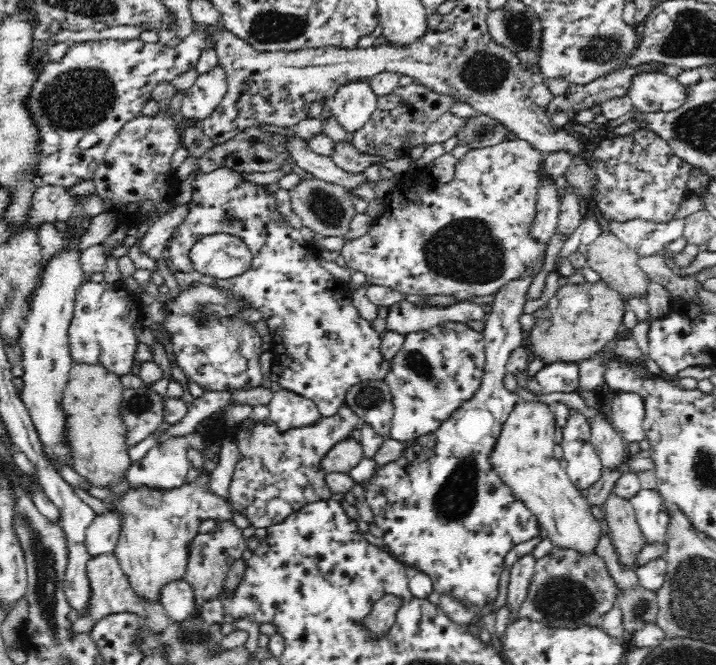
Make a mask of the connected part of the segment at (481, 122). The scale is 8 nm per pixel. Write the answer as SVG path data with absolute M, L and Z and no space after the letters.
M474 113L462 119L462 126L456 130L456 145L466 144L469 150L483 149L516 139L517 135L500 120L484 113Z

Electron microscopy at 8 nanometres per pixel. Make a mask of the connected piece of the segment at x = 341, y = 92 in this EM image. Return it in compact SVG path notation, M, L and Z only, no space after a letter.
M368 78L344 82L334 96L327 99L328 108L346 131L355 131L370 120L376 111L378 96Z

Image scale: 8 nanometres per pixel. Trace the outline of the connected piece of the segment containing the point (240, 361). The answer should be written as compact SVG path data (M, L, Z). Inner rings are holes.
M192 282L192 284L180 285L180 291L176 296L165 302L165 298L159 301L164 305L164 322L160 324L170 343L170 350L174 352L180 366L180 372L186 374L185 378L197 382L205 390L244 387L258 387L263 378L260 369L260 355L262 348L262 335L264 328L262 323L246 322L240 314L244 310L252 309L251 300L243 296L242 292L232 292L229 288L222 288L207 282Z

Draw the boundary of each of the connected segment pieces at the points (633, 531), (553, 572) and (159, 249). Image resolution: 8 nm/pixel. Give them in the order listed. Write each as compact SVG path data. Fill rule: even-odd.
M612 495L602 510L606 514L608 535L617 553L617 562L625 571L638 571L640 552L649 542L644 531L640 529L636 512L628 500Z
M554 545L550 554L537 559L527 594L518 604L518 608L513 611L513 616L517 621L528 619L551 629L574 630L580 627L592 627L600 616L605 617L613 608L618 608L616 594L619 590L619 584L612 577L607 560L599 550L580 550Z
M186 203L169 209L140 238L140 249L152 259L163 256L172 233L187 219L195 204Z

